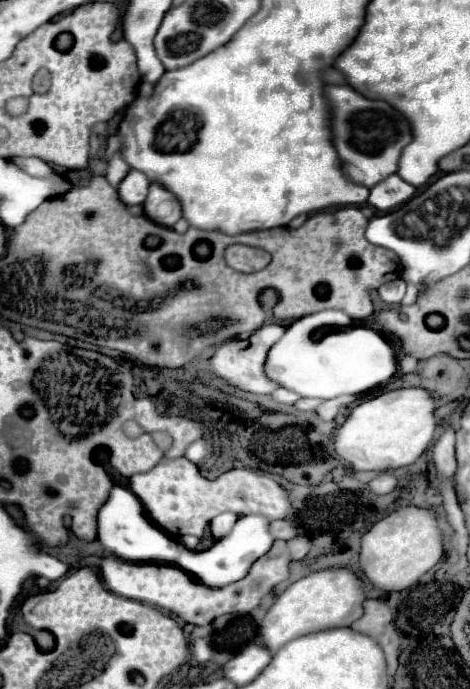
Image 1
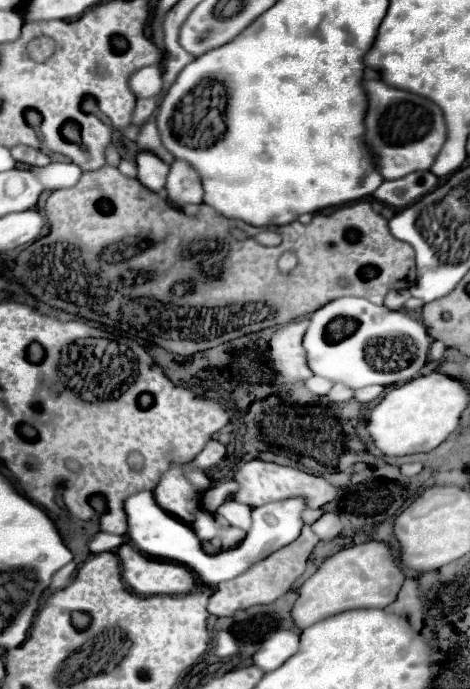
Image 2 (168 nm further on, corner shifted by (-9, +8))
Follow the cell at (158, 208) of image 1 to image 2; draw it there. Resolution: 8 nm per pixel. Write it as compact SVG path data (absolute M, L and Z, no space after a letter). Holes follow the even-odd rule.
M174 161L170 165L164 187L168 191L168 201L178 209L184 209L190 203L202 203L200 179L196 171L184 161Z

